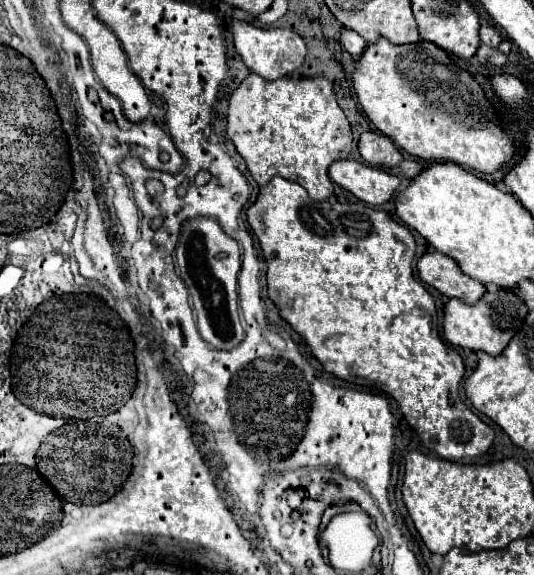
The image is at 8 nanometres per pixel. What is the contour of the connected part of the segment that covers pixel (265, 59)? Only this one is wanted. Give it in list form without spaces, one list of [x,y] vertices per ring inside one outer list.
[[[233,21],[231,31],[233,31],[235,49],[243,57],[249,71],[261,75],[265,81],[281,79],[281,77],[293,73],[305,61],[305,41],[301,35],[297,35],[291,29],[261,29],[251,23]]]

